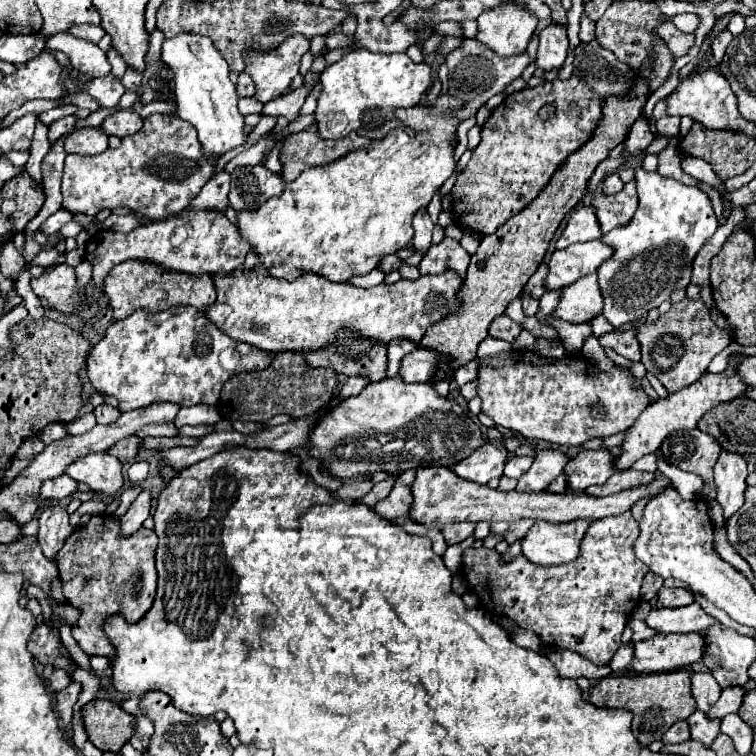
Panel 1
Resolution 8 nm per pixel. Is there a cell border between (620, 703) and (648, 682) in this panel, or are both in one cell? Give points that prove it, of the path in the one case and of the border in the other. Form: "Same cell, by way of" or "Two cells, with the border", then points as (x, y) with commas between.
Same cell, by way of (622, 701)

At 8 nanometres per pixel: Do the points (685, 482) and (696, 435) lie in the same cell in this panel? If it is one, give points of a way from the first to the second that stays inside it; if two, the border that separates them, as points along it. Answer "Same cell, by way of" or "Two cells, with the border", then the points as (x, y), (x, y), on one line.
Two cells, with the border (659, 452), (663, 454), (664, 459), (668, 463), (670, 463), (670, 465), (677, 467), (679, 470), (699, 475), (703, 479), (702, 496)

